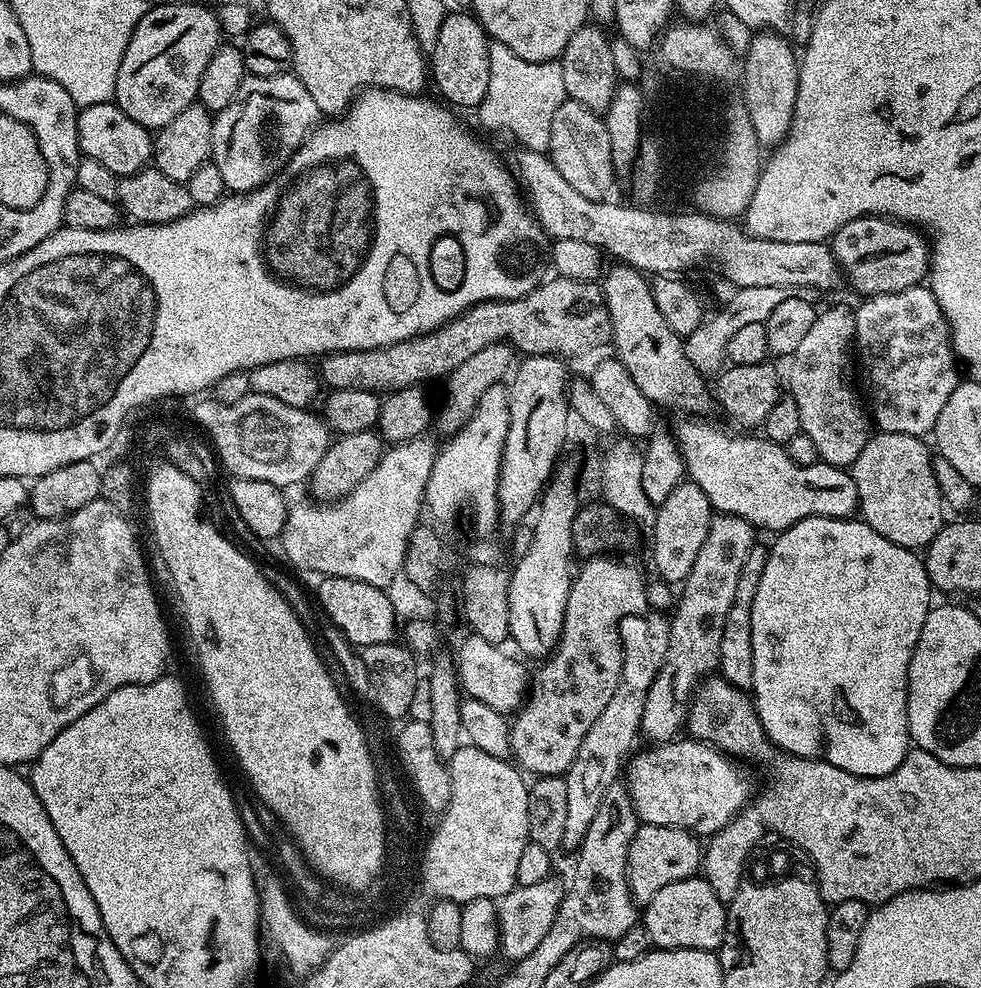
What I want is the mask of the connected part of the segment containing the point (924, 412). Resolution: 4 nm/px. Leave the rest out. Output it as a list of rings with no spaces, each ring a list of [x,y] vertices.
[[[923,283],[915,284],[912,288],[907,288],[901,292],[894,294],[878,294],[870,296],[859,301],[861,304],[854,308],[856,318],[856,339],[854,345],[855,355],[858,357],[858,368],[864,371],[864,388],[868,391],[866,396],[866,404],[870,409],[871,419],[874,421],[875,427],[881,432],[893,432],[894,434],[910,434],[911,436],[927,437],[935,429],[938,422],[938,414],[942,414],[942,406],[946,406],[946,398],[950,398],[950,394],[954,394],[958,377],[956,377],[956,368],[958,372],[958,361],[956,352],[952,348],[952,332],[948,328],[946,318],[942,314],[942,310],[938,306],[938,298],[934,298],[931,288]]]

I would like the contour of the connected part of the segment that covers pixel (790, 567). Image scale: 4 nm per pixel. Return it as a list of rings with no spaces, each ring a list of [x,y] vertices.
[[[811,516],[794,526],[784,529],[775,537],[776,540],[770,544],[766,570],[762,570],[762,582],[758,582],[758,594],[754,594],[754,606],[752,607],[752,637],[754,638],[754,678],[752,679],[751,695],[754,697],[756,713],[762,722],[764,732],[769,741],[779,751],[787,752],[789,756],[811,756],[830,762],[830,766],[838,766],[838,770],[846,770],[855,776],[885,776],[890,774],[898,765],[904,761],[904,756],[910,751],[910,737],[908,735],[908,671],[910,670],[910,658],[914,654],[914,646],[918,646],[918,634],[922,634],[922,626],[926,622],[926,614],[934,607],[934,589],[928,580],[928,572],[924,568],[923,559],[913,549],[903,548],[890,538],[882,538],[878,530],[874,530],[869,524],[865,524],[860,518],[845,518],[835,520],[829,516]]]

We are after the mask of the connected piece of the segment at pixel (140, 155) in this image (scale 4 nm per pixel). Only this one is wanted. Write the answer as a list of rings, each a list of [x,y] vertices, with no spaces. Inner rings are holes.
[[[116,103],[83,105],[77,114],[77,124],[81,153],[98,158],[98,162],[114,170],[116,176],[129,176],[149,167],[154,156],[153,133],[134,122],[134,118],[130,118]]]

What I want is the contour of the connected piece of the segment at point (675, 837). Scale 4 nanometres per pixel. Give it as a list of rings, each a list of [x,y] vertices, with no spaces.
[[[640,824],[634,834],[634,842],[630,842],[628,855],[628,885],[637,905],[648,904],[662,886],[697,875],[702,868],[702,847],[699,843],[701,841],[684,828]]]

